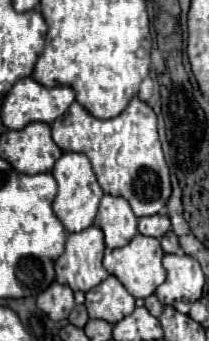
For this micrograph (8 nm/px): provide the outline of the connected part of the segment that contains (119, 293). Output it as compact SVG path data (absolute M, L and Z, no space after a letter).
M110 275L106 281L96 285L86 293L86 309L90 319L104 319L108 323L118 323L134 311L134 297L124 289L124 285Z

